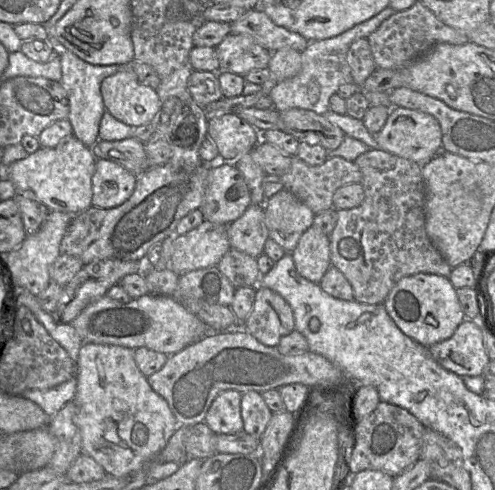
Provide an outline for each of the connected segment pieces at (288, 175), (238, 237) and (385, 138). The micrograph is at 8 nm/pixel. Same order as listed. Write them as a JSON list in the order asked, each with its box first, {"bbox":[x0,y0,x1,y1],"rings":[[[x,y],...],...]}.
[{"bbox":[280,155,362,215],"rings":[[[295,155],[291,158],[290,168],[280,178],[284,189],[296,196],[316,215],[333,208],[333,195],[338,188],[351,183],[361,183],[362,173],[354,161],[339,156],[328,157],[323,164],[311,166]]]},{"bbox":[227,205,269,259],"rings":[[[250,205],[236,221],[227,226],[227,234],[232,249],[257,259],[263,254],[269,238],[264,205]]]},{"bbox":[370,107,442,165],"rings":[[[392,107],[391,108],[389,116],[387,118],[387,121],[386,121],[384,127],[380,130],[379,133],[377,133],[375,135],[375,138],[376,138],[376,142],[377,142],[377,148],[370,148],[370,149],[381,149],[381,150],[384,150],[391,154],[394,154],[396,156],[416,162],[420,165],[424,165],[425,163],[427,163],[429,160],[434,158],[436,155],[438,155],[442,151],[442,131],[441,131],[441,127],[440,127],[440,124],[437,121],[437,119],[428,113],[424,113],[424,112],[421,112],[418,110],[408,109],[408,108],[404,108],[404,107]]]}]

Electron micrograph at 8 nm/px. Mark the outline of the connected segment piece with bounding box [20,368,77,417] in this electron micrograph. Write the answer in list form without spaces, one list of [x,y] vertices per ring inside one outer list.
[[[76,368],[75,375],[71,377],[68,381],[47,390],[26,390],[20,395],[34,403],[36,403],[41,409],[50,417],[54,416],[66,403],[74,399],[77,389],[77,377],[76,377]]]

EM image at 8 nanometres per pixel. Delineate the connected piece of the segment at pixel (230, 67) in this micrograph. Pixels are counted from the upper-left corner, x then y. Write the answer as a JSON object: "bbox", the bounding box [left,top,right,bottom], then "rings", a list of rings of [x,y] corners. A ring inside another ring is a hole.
{"bbox":[215,34,272,76],"rings":[[[228,34],[215,47],[215,52],[219,62],[218,73],[231,72],[241,76],[252,70],[268,68],[272,55],[244,34]]]}

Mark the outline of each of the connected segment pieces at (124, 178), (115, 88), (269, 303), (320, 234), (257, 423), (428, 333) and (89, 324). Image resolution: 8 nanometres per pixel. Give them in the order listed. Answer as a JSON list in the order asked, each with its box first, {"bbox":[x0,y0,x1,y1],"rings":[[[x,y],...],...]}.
[{"bbox":[91,159,137,209],"rings":[[[96,159],[91,205],[110,209],[123,204],[132,195],[136,182],[137,176],[121,165],[105,159]]]},{"bbox":[101,66,159,127],"rings":[[[131,66],[106,77],[101,83],[104,106],[115,119],[138,127],[157,120],[159,96],[141,83]]]},{"bbox":[243,285,295,347],"rings":[[[258,285],[254,306],[243,329],[266,346],[277,347],[281,338],[295,330],[291,306],[277,292]]]},{"bbox":[291,225,331,284],"rings":[[[312,225],[302,234],[291,255],[297,272],[319,284],[331,266],[330,236]]]},{"bbox":[241,391,272,440],"rings":[[[248,391],[242,394],[241,416],[245,432],[260,440],[271,419],[272,412],[261,393]]]},{"bbox":[383,273,466,347],"rings":[[[417,273],[403,277],[392,288],[383,304],[397,327],[425,347],[452,337],[466,318],[449,278],[436,274]]]},{"bbox":[72,294,218,355],"rings":[[[146,294],[121,303],[104,295],[88,305],[72,322],[84,342],[147,349],[173,355],[205,337],[218,333],[181,303],[161,294]]]}]

